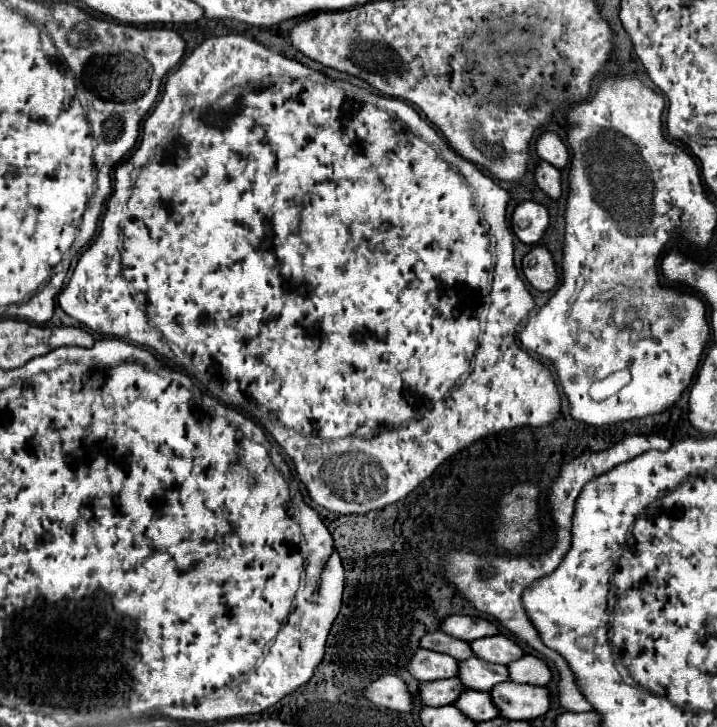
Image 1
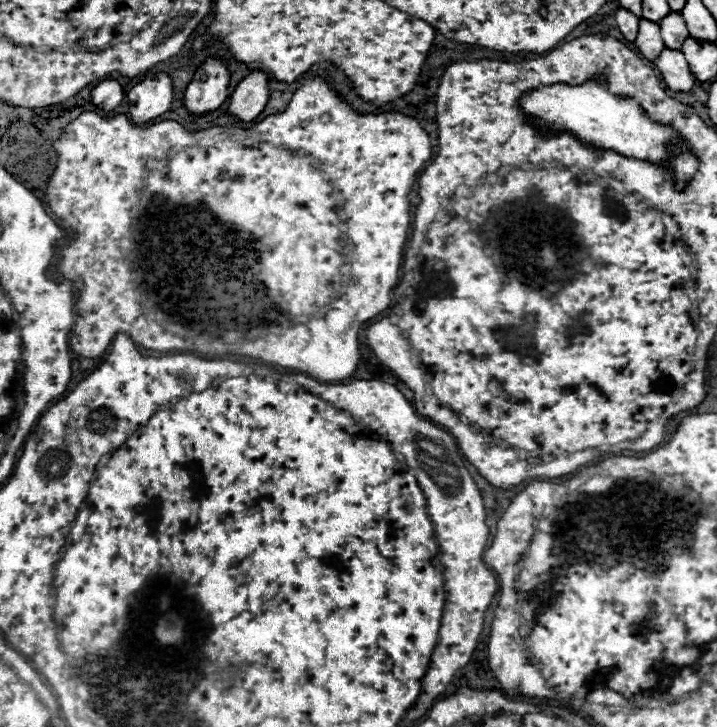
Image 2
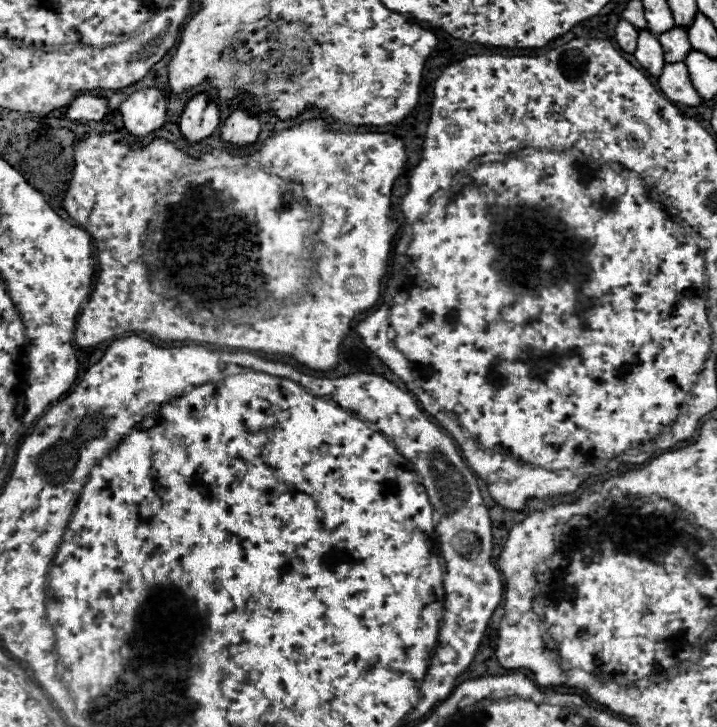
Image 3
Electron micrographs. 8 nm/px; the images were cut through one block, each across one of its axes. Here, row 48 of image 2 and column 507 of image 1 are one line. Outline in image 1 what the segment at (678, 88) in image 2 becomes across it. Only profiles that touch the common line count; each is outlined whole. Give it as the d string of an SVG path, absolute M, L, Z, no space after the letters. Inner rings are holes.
M524 654L522 658L518 658L518 662L506 664L506 668L510 670L510 682L516 682L516 684L546 686L552 680L552 672L548 670L546 662L530 654Z

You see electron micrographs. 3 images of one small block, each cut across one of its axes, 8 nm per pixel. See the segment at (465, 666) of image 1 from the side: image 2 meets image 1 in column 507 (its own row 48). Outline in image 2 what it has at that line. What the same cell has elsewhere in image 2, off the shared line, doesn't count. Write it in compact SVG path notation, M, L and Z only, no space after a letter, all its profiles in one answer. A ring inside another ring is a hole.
M670 12L660 22L660 32L662 32L662 40L664 40L666 48L670 48L670 50L680 50L682 42L690 36L682 14L676 14L676 12Z

